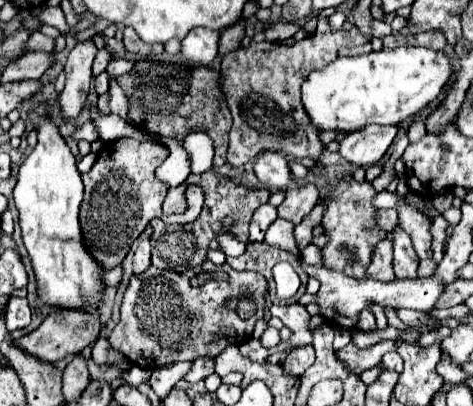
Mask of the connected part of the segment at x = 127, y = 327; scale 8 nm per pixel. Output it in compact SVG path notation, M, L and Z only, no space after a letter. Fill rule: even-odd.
M226 263L220 267L220 271L228 273L228 279L224 281L206 281L202 287L192 287L190 277L200 273L198 269L190 269L184 273L176 271L160 271L154 265L142 273L142 275L132 275L130 285L124 293L122 301L122 317L120 323L114 327L110 333L108 341L116 351L122 351L130 363L144 367L144 369L160 369L170 363L178 361L196 361L204 357L218 357L228 345L242 345L254 331L254 323L264 317L264 297L268 291L268 283L260 273L254 271L234 271ZM244 289L250 291L252 297L256 297L256 315L242 321L236 315L236 305Z

